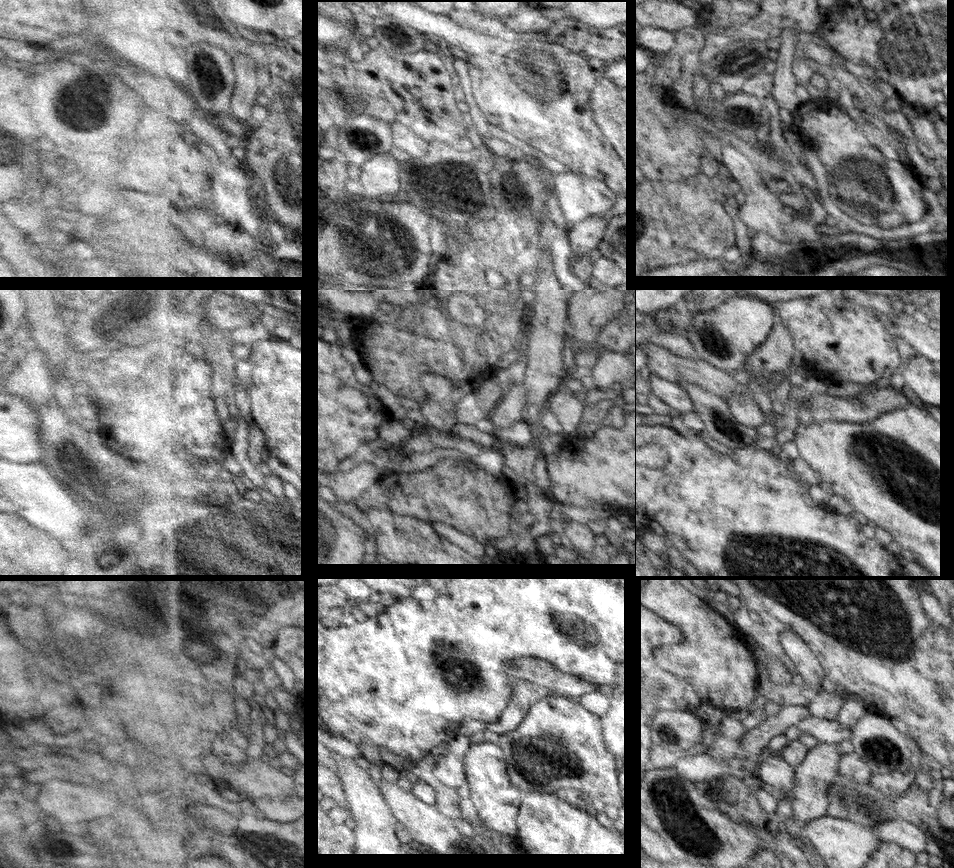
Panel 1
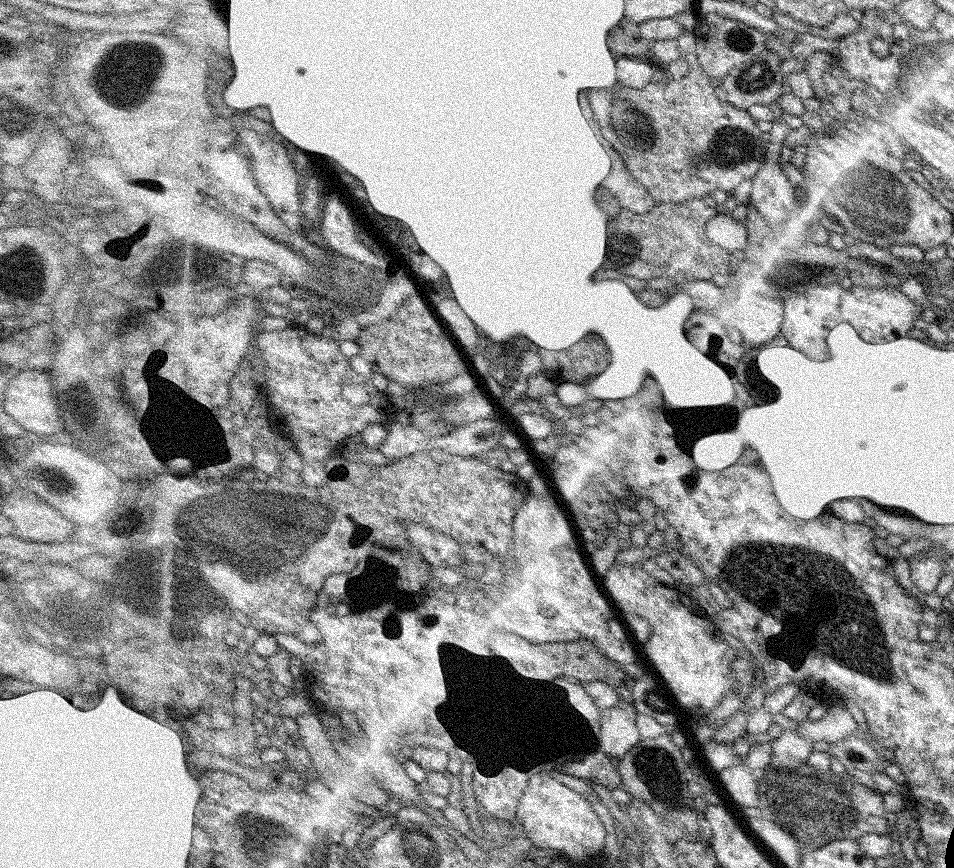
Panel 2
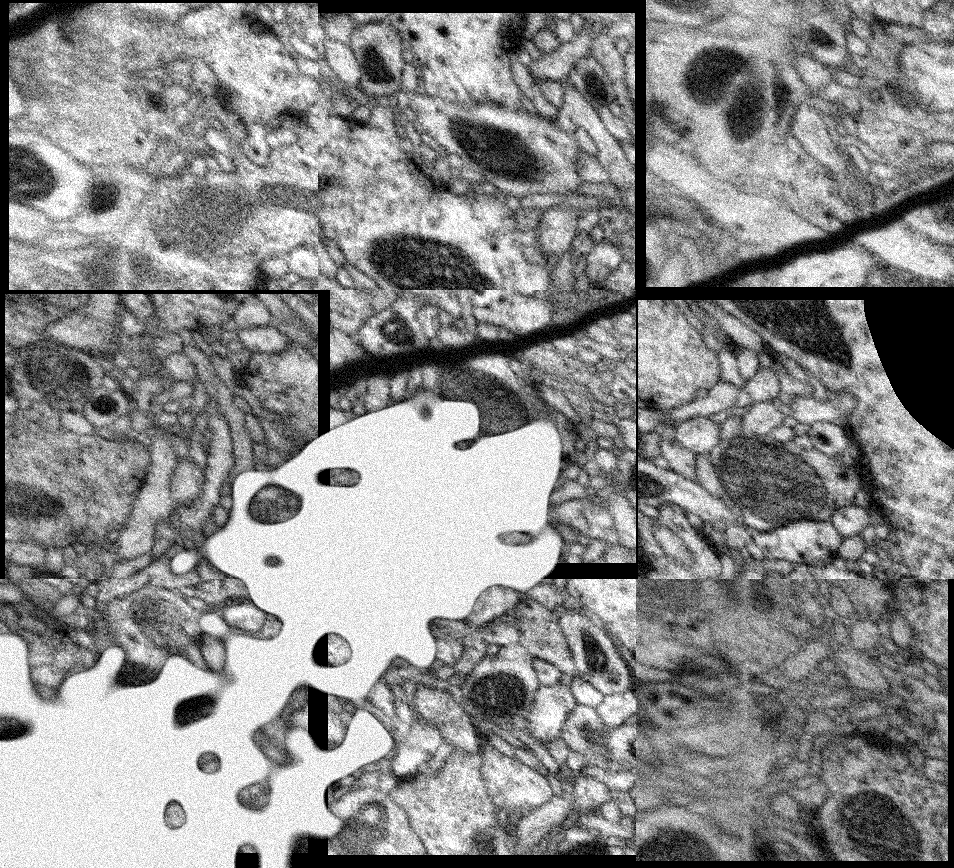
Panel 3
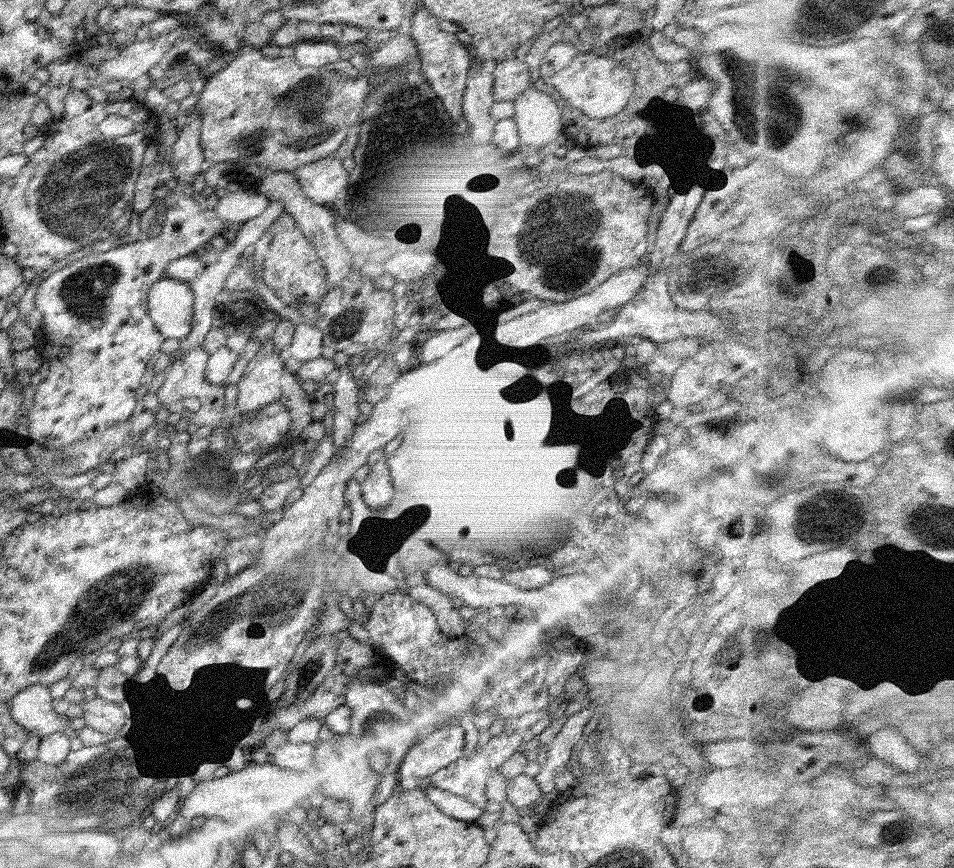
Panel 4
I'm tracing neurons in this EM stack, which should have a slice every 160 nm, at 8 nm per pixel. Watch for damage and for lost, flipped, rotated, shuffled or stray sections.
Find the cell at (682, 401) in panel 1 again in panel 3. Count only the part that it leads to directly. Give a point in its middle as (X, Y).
(269, 339)

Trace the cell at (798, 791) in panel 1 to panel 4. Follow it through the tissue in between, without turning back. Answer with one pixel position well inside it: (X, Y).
(101, 716)

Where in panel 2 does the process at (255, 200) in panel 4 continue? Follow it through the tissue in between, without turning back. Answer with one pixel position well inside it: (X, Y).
(731, 235)

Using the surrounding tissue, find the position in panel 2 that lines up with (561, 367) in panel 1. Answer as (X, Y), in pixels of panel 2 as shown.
(534, 388)

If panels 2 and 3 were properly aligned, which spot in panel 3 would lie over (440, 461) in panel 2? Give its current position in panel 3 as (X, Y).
(59, 432)

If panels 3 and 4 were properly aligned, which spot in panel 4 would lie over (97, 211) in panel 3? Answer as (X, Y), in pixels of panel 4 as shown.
(773, 544)

